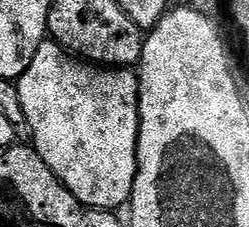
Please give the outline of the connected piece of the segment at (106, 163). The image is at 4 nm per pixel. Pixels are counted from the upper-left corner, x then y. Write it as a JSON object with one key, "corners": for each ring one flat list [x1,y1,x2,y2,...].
{"corners":[[46,38,39,46,31,66,27,66,27,70,20,80,16,81,16,85,19,90,19,102,23,102,23,114,27,114,27,122,33,131,32,147,37,149,43,162,47,162,49,169,63,181,67,190,71,190,74,198,89,210,94,208,117,210,120,209,120,204,128,205,133,195,133,183,137,177,137,135,141,125,141,86,138,73,133,70,118,70,104,66,86,66,80,59,66,52,60,44,55,43,51,38]]}

